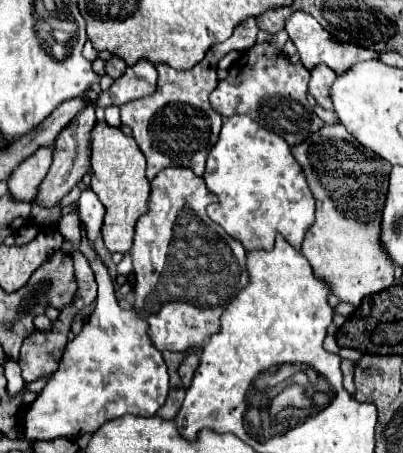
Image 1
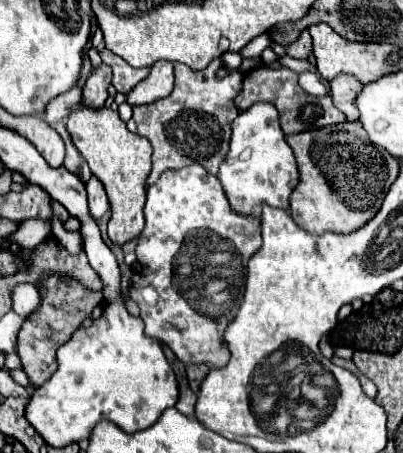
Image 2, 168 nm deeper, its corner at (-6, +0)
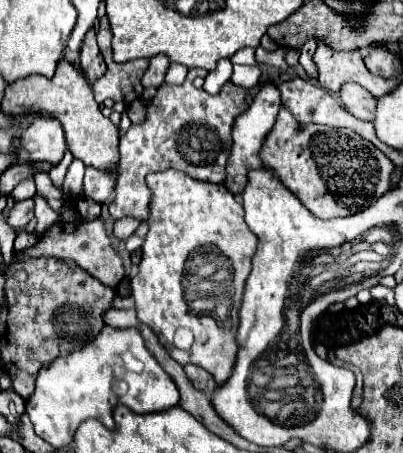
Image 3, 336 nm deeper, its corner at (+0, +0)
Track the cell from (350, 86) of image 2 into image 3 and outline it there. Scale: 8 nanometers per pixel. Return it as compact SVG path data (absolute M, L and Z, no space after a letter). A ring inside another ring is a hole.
M350 82L340 88L338 96L352 116L356 116L358 120L372 120L372 106L376 104L376 98L372 98L370 92Z

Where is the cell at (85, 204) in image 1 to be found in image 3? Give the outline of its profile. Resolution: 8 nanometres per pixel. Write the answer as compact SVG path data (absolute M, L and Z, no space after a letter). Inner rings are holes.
M86 168L86 176L84 176L84 196L94 200L96 204L104 204L112 190L114 190L114 176L112 174L104 174L96 168Z

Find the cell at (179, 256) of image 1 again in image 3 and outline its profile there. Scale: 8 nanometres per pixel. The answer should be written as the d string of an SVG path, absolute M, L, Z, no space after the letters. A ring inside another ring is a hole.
M176 170L148 174L146 182L152 192L148 234L142 244L138 276L130 281L131 296L136 300L138 320L154 330L158 340L178 364L202 366L220 384L230 376L236 358L238 346L234 342L234 332L238 324L238 308L242 302L244 282L252 268L252 256L256 252L258 238L244 220L242 204L224 188L224 184L192 180L188 174ZM178 328L192 330L194 342L190 350L176 350L174 334Z

